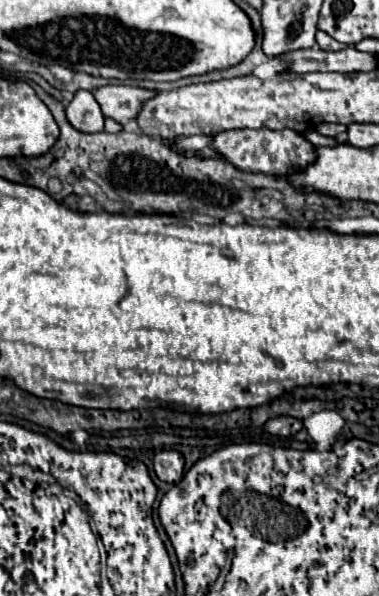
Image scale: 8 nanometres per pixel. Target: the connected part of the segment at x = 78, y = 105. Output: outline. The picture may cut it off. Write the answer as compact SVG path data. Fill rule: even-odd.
M77 91L73 101L65 109L69 123L83 133L101 133L105 117L99 109L99 103L89 91Z

